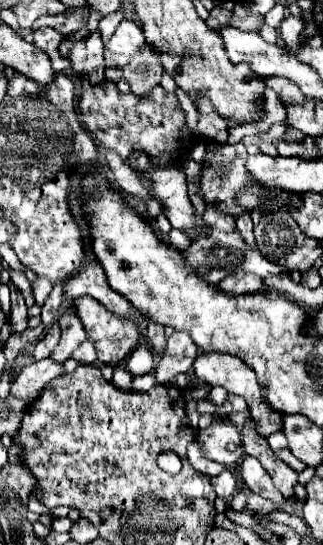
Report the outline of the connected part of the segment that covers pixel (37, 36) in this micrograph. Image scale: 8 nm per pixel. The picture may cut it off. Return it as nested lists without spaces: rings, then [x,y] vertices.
[[[38,28],[38,30],[34,32],[34,44],[36,44],[38,48],[42,48],[42,50],[52,58],[52,66],[54,66],[56,72],[68,68],[68,66],[56,66],[56,64],[62,64],[62,62],[64,62],[64,58],[62,58],[60,52],[58,52],[58,46],[60,46],[62,38],[64,38],[64,36],[62,36],[58,30],[54,30],[54,28]]]

